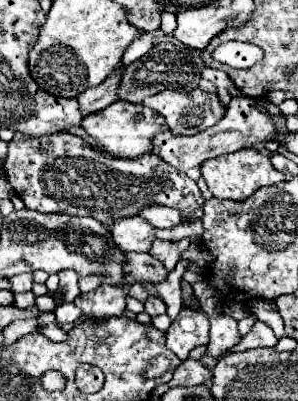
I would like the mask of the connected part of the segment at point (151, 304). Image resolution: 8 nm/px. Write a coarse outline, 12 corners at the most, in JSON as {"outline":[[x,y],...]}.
{"outline":[[149,297],[145,311],[151,317],[165,313],[165,303],[161,299]]}

